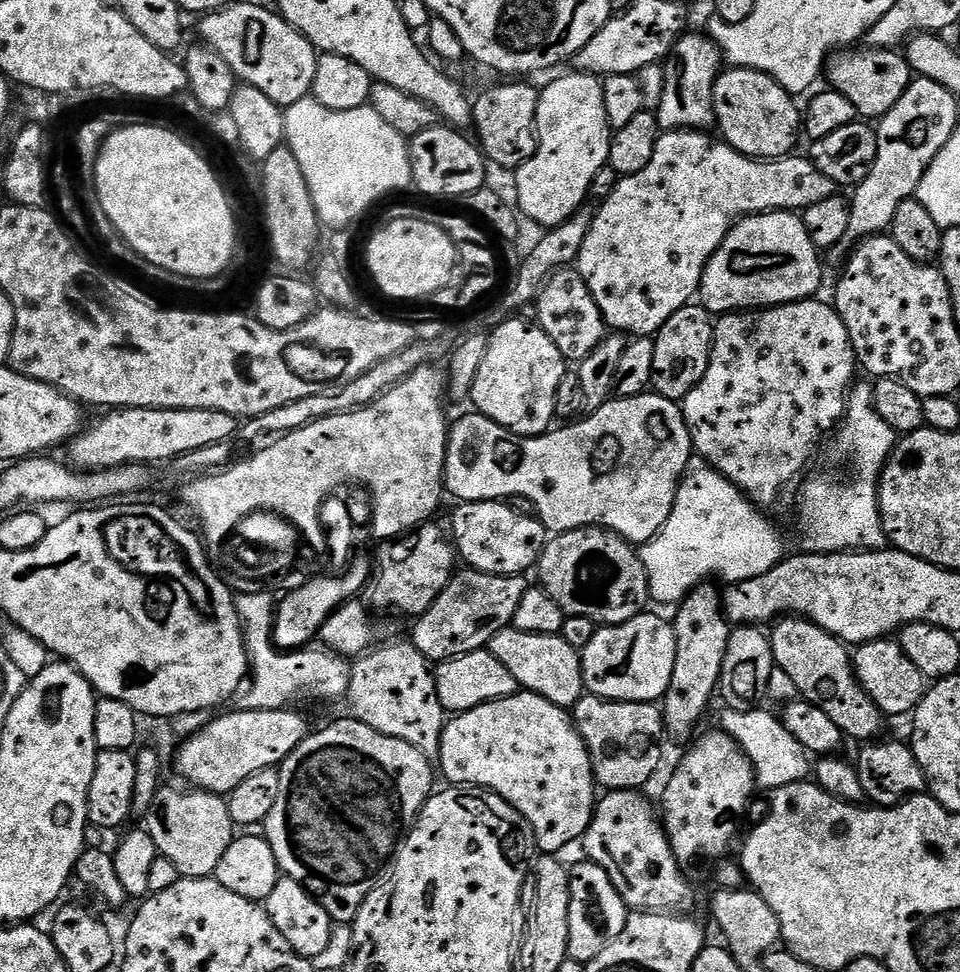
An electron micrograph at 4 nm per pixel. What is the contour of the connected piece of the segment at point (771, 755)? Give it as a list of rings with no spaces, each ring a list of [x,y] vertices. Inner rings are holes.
[[[754,706],[750,710],[724,708],[721,711],[719,727],[726,734],[730,734],[730,738],[738,742],[746,758],[750,758],[756,788],[765,788],[765,793],[771,794],[782,786],[798,784],[809,779],[810,753],[800,745],[798,738],[794,738],[794,734],[790,734],[790,730],[786,730],[783,719],[777,713],[775,716],[774,713],[760,707]]]

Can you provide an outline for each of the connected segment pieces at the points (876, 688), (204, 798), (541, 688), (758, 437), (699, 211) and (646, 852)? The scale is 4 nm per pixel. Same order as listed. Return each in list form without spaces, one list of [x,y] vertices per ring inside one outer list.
[[[895,639],[869,640],[868,643],[859,645],[851,653],[852,670],[860,683],[862,690],[879,706],[885,717],[904,716],[915,712],[924,697],[926,681],[922,670],[906,658],[902,646]]]
[[[161,786],[154,794],[148,811],[143,817],[143,827],[154,838],[159,855],[166,857],[180,871],[181,877],[193,880],[203,876],[211,877],[222,854],[234,839],[234,825],[230,818],[227,799],[215,792],[204,792],[200,788]]]
[[[514,627],[503,628],[486,645],[486,650],[514,674],[517,685],[525,692],[533,692],[558,707],[571,710],[580,697],[585,695],[584,675],[580,652],[563,635],[526,634]]]
[[[820,298],[777,304],[775,308],[741,310],[721,315],[715,321],[712,330],[712,353],[706,374],[702,378],[702,382],[698,382],[698,386],[694,386],[694,390],[690,390],[690,394],[685,396],[682,401],[684,421],[688,423],[688,432],[692,435],[695,455],[699,459],[705,460],[717,472],[721,472],[734,486],[738,486],[753,504],[765,506],[764,504],[774,503],[779,498],[780,491],[787,484],[794,483],[793,485],[795,485],[805,475],[804,467],[811,462],[812,455],[815,454],[816,447],[820,444],[820,439],[828,431],[831,433],[843,421],[846,401],[854,384],[852,375],[855,372],[858,372],[858,365],[850,342],[850,334],[846,334],[846,326],[842,326],[842,318],[836,313],[835,307],[831,303],[823,304]]]
[[[668,130],[658,135],[650,162],[647,162],[642,170],[638,170],[632,176],[617,179],[612,193],[597,207],[600,209],[597,210],[596,217],[591,217],[588,232],[584,235],[582,242],[582,250],[578,254],[574,267],[586,282],[605,325],[617,333],[631,334],[636,338],[655,337],[656,332],[666,322],[666,318],[670,318],[670,314],[685,308],[697,295],[704,267],[708,265],[708,260],[716,253],[718,246],[724,241],[735,221],[746,216],[757,216],[760,212],[796,212],[814,206],[814,202],[820,202],[822,198],[837,195],[838,185],[822,174],[822,171],[818,170],[818,166],[812,164],[807,155],[789,154],[780,156],[776,160],[753,160],[751,156],[743,156],[741,152],[734,150],[724,143],[723,139],[715,135],[714,137],[708,135],[712,134],[704,130]]]
[[[627,788],[626,790],[618,790],[617,792],[613,792],[611,790],[605,791],[596,801],[596,811],[592,814],[590,826],[586,831],[584,831],[582,845],[584,844],[584,852],[588,855],[585,857],[587,857],[591,863],[602,866],[602,870],[606,870],[606,878],[610,878],[610,882],[614,886],[614,890],[618,892],[622,898],[622,902],[629,910],[635,910],[636,912],[659,912],[661,914],[672,914],[677,910],[684,910],[684,907],[687,906],[692,896],[692,892],[688,889],[688,884],[685,878],[680,874],[680,872],[682,872],[682,866],[677,863],[676,855],[672,853],[672,848],[668,844],[668,837],[664,835],[664,829],[661,821],[658,819],[654,808],[654,813],[652,813],[652,808],[648,805],[648,800],[643,796],[644,794],[645,793],[643,791],[633,790],[630,788]]]

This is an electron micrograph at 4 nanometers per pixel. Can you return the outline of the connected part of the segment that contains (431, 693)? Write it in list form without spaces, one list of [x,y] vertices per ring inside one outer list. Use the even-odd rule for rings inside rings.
[[[388,642],[375,645],[361,653],[352,663],[350,686],[346,703],[349,704],[353,719],[377,730],[387,737],[402,738],[424,757],[433,759],[440,753],[440,738],[446,723],[444,707],[438,701],[436,677],[431,664],[411,642]]]

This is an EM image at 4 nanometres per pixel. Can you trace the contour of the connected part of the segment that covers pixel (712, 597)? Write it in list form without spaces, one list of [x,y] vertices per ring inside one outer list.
[[[705,582],[692,589],[677,605],[675,609],[677,612],[674,618],[672,617],[675,664],[670,686],[660,706],[665,735],[671,743],[680,742],[693,735],[692,730],[719,687],[731,627],[723,614],[721,593],[713,586],[715,586],[713,583]]]

